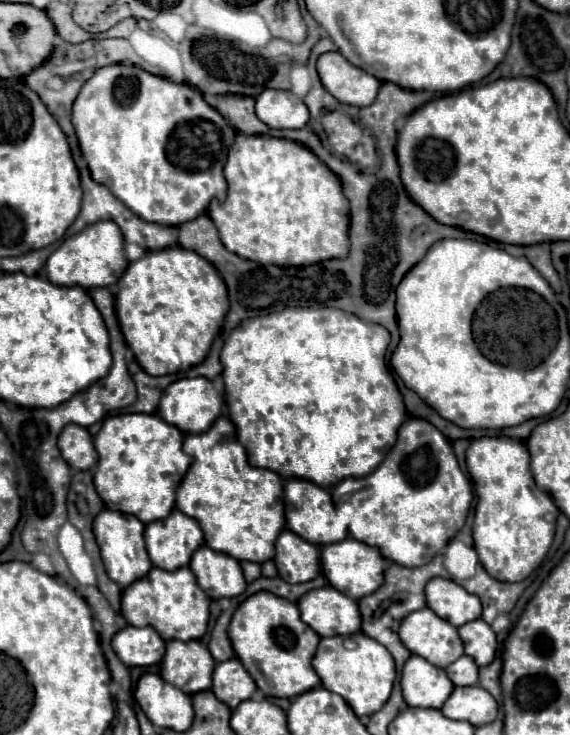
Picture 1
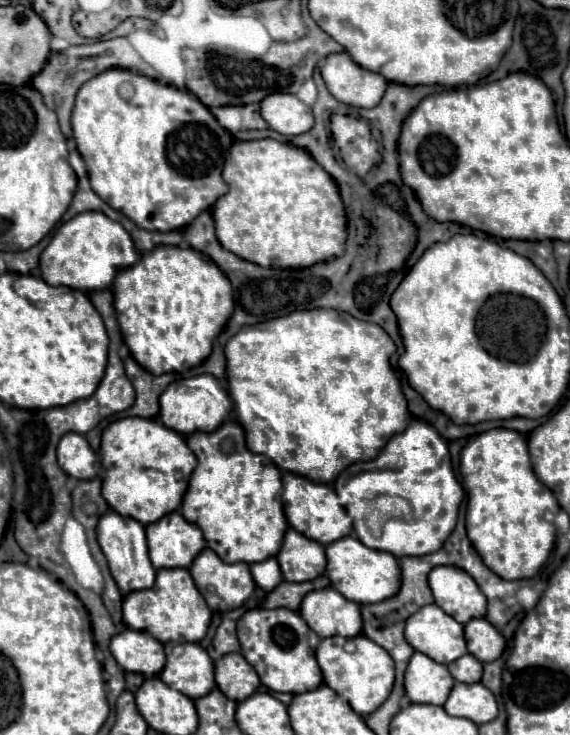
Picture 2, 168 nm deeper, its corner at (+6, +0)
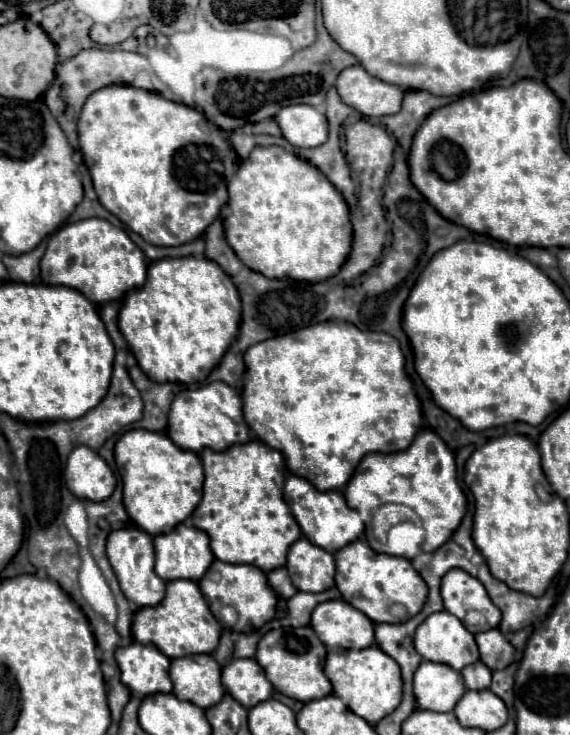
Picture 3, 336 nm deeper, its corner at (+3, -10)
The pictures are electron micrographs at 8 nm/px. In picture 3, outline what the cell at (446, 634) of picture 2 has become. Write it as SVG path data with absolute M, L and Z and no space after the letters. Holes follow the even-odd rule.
M449 611L433 613L417 627L415 649L423 659L449 663L457 671L479 659L473 633L469 633Z

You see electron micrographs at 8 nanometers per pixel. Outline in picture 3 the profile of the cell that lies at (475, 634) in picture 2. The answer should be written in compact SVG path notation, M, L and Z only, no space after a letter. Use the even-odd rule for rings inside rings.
M489 629L483 633L475 635L477 645L479 645L479 653L481 653L481 661L491 669L505 669L515 655L515 647L501 635L499 629Z

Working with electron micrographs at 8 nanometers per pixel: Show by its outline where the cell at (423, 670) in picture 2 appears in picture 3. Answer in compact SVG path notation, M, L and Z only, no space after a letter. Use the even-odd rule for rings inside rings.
M423 661L415 671L415 699L421 709L429 711L453 711L457 701L465 693L465 683L459 671L445 663Z

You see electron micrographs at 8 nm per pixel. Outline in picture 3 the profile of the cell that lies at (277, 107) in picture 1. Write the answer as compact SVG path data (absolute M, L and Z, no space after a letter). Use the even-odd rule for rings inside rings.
M289 105L275 119L283 137L295 147L319 147L327 139L327 117L311 105Z

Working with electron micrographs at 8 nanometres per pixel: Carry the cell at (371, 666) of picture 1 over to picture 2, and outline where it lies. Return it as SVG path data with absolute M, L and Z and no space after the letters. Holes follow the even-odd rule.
M364 635L358 637L328 637L322 639L316 647L316 661L322 669L324 683L334 689L358 715L370 715L378 709L392 691L394 683L394 661L386 649L370 641Z

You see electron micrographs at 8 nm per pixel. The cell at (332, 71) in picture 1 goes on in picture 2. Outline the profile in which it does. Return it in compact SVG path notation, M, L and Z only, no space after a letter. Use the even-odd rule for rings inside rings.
M330 53L324 59L324 65L320 69L322 79L330 93L352 107L374 107L382 99L382 93L386 91L388 81L378 75L362 69L360 65L354 65L350 61L348 53Z

